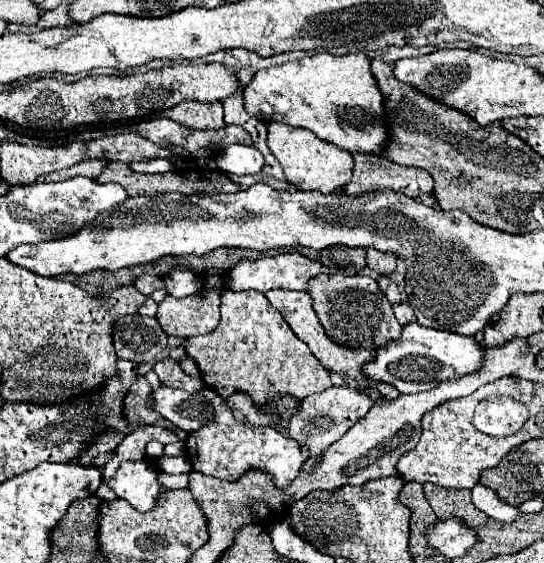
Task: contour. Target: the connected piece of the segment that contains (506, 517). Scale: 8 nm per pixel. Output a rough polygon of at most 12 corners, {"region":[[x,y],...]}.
{"region":[[484,485],[472,489],[472,503],[498,521],[514,521],[516,507]]}

